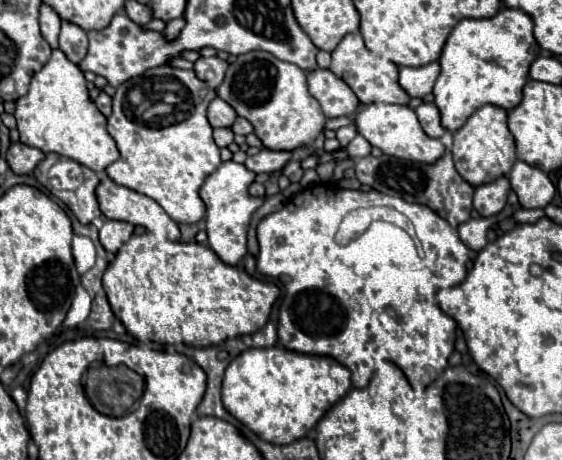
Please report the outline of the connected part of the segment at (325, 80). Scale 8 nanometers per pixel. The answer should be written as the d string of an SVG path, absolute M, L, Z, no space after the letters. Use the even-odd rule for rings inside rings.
M314 70L308 74L308 86L310 94L320 102L326 118L340 118L340 116L350 116L358 110L360 100L356 94L350 90L350 86L336 78L330 70Z

